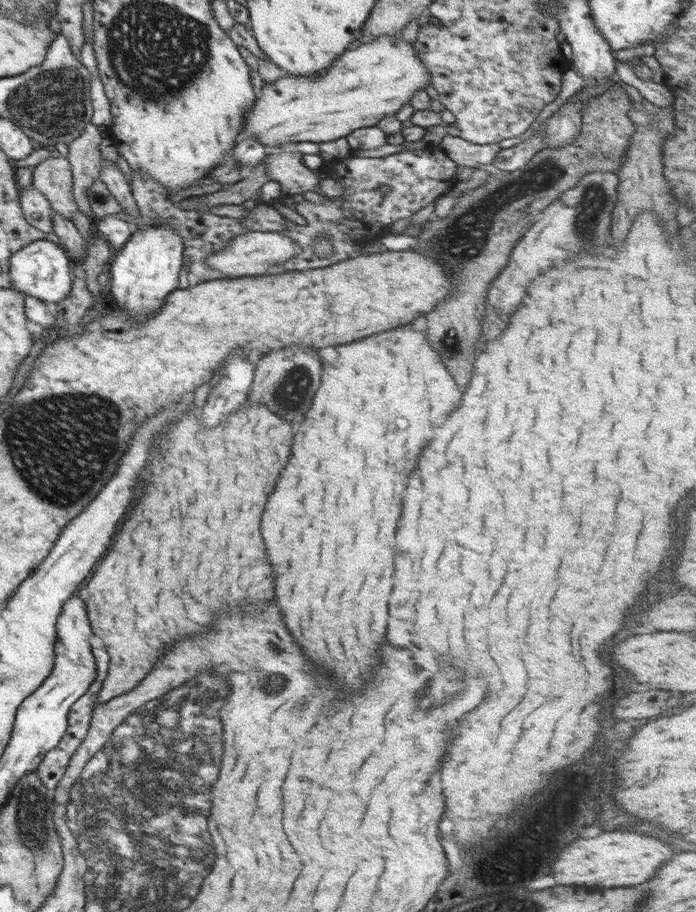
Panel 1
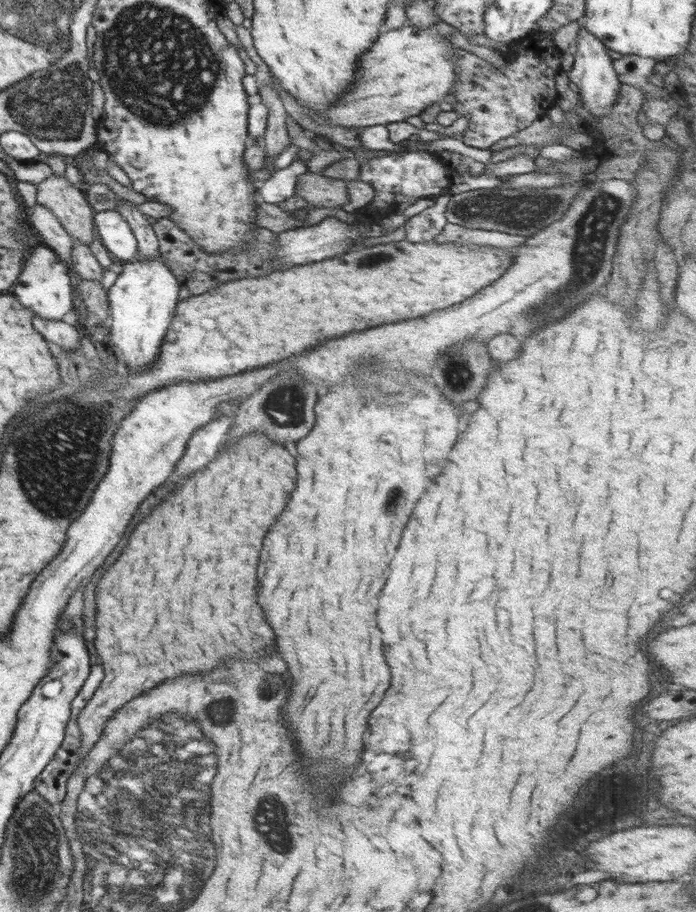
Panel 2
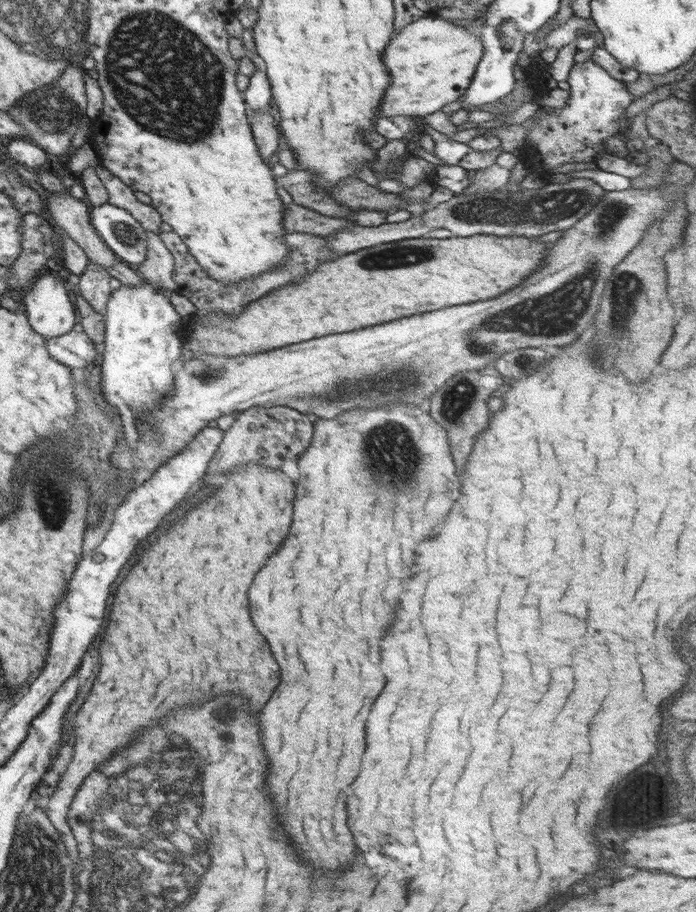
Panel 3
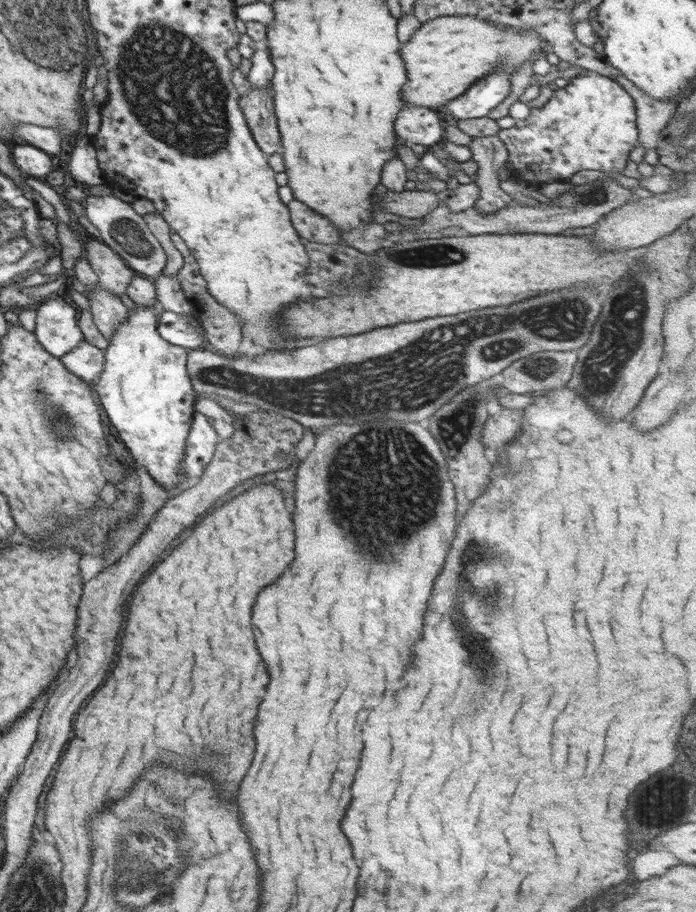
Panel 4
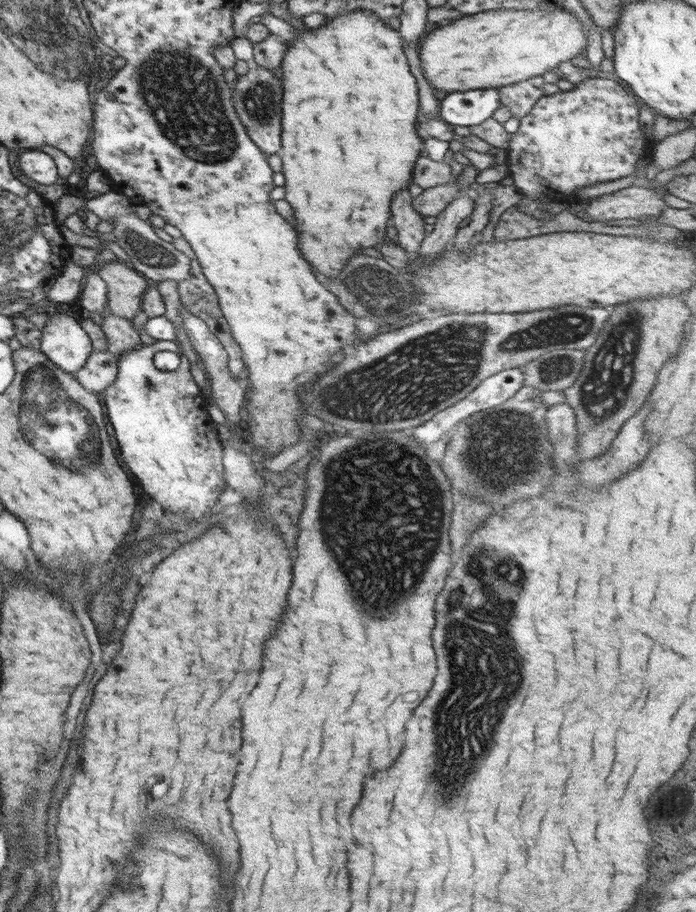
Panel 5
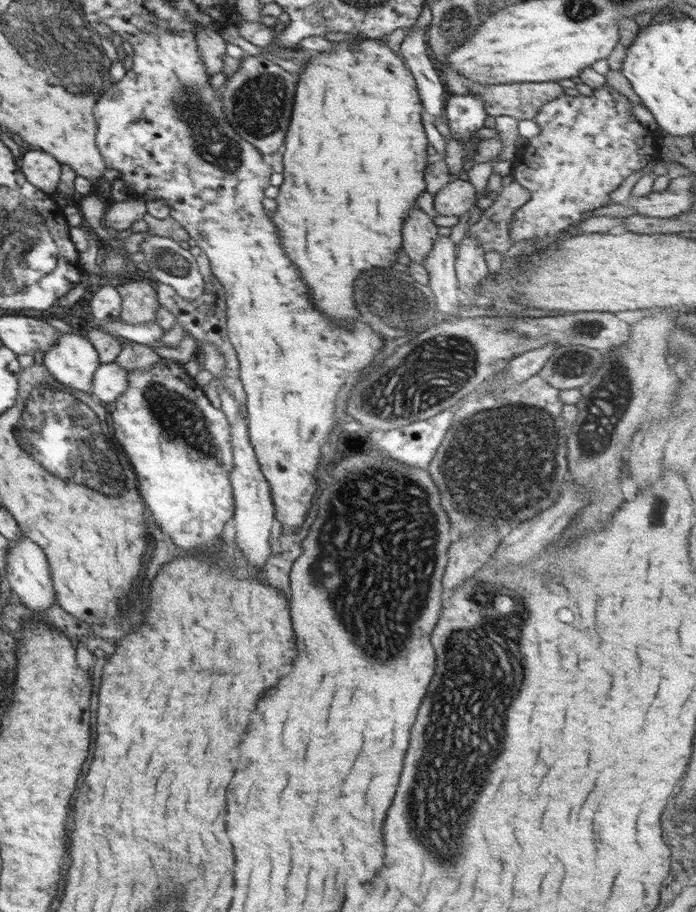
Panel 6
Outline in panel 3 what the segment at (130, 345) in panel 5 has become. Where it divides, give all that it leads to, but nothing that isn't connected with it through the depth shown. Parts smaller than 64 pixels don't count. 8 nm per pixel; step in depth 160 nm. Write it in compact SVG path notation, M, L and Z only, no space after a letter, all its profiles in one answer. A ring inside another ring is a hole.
M89 263L80 278L77 283L81 296L105 316L104 310L107 307L108 300L110 300L110 294L112 294L110 288L111 275L102 266Z

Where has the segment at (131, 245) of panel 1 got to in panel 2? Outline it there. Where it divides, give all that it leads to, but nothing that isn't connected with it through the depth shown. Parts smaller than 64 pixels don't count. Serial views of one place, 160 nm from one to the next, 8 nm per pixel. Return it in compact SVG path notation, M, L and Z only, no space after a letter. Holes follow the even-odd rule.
M164 256L150 258L150 260L135 260L123 262L123 270L119 273L115 284L107 292L107 300L112 309L112 323L110 329L105 333L105 340L108 348L116 353L116 358L128 366L128 370L146 371L150 364L158 358L160 345L164 340L167 328L175 317L176 305L178 302L180 285L176 275L164 264Z

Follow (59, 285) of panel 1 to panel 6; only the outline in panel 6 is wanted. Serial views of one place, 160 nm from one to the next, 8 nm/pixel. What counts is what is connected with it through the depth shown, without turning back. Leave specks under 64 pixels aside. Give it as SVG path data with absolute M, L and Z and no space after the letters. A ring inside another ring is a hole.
M68 332L62 333L57 338L57 343L47 350L43 364L49 373L62 385L91 394L92 377L101 363L99 354L89 339L82 335Z

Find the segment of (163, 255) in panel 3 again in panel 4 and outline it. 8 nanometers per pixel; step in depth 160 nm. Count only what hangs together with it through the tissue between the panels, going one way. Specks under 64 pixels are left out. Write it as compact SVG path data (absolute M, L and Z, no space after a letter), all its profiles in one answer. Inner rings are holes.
M162 272L153 281L158 295L158 304L163 310L192 317L191 312L194 308L185 298L177 277Z

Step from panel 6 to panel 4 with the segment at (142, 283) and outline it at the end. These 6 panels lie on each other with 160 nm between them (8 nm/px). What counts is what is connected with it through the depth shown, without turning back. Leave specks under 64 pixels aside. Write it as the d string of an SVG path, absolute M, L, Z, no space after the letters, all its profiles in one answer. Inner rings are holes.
M82 231L85 238L85 254L89 266L98 275L99 287L112 296L121 298L128 292L128 284L138 274L127 267L126 262L101 240Z

